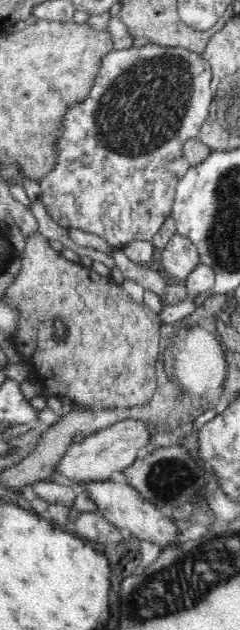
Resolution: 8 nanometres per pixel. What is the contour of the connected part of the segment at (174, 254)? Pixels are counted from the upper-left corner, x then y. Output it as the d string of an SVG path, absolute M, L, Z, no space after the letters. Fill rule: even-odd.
M176 232L161 254L161 270L183 283L199 264L198 251L193 241Z

